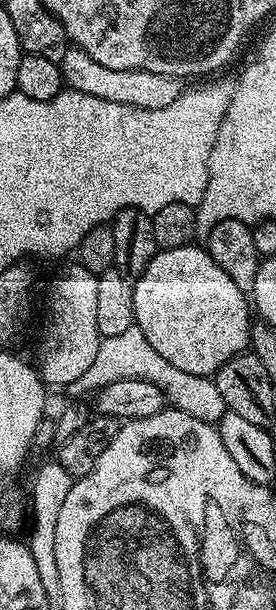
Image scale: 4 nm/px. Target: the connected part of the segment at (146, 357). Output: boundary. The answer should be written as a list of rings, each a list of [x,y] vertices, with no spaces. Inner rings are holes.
[[[136,325],[131,326],[124,334],[102,338],[99,342],[96,358],[93,359],[92,365],[89,366],[88,370],[86,370],[79,379],[75,379],[73,383],[65,385],[63,387],[63,393],[71,397],[69,398],[70,400],[75,401],[79,399],[79,396],[87,392],[90,394],[103,389],[111,382],[119,382],[129,378],[139,378],[142,381],[153,383],[162,390],[166,402],[172,408],[193,415],[194,418],[201,419],[202,422],[209,422],[214,425],[218,424],[219,420],[228,412],[227,404],[224,399],[222,399],[221,393],[217,390],[217,385],[211,377],[189,375],[188,372],[180,371],[177,367],[173,367],[167,359],[163,359],[161,355],[157,354],[157,351],[153,350],[153,347],[149,345],[149,341],[145,339],[144,333]]]

